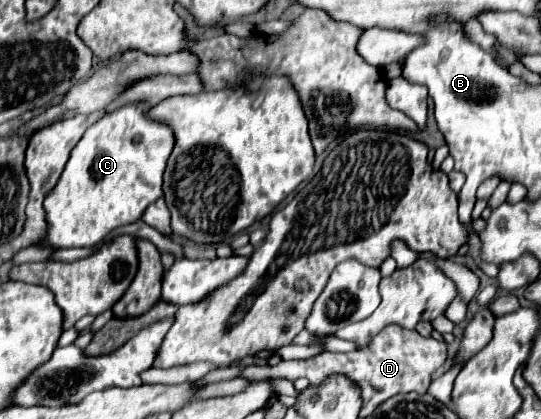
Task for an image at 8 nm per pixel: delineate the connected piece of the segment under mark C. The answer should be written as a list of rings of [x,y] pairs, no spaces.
[[[142,104],[122,106],[94,122],[58,180],[58,186],[46,196],[46,242],[54,248],[96,246],[110,230],[136,222],[148,204],[163,195],[163,174],[175,144],[174,132],[146,116]]]

